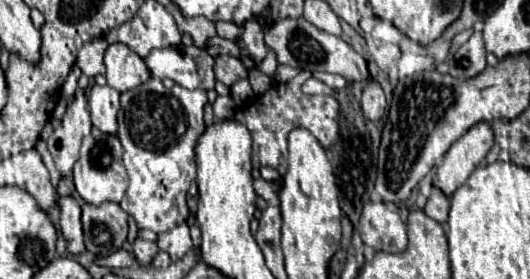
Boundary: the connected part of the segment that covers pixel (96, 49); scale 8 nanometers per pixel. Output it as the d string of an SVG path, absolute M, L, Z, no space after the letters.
M104 38L100 40L94 40L94 42L88 42L80 48L78 52L78 58L76 58L76 66L88 76L88 78L94 78L98 74L104 74L106 72L106 66L104 66L104 52L108 48L108 42Z

